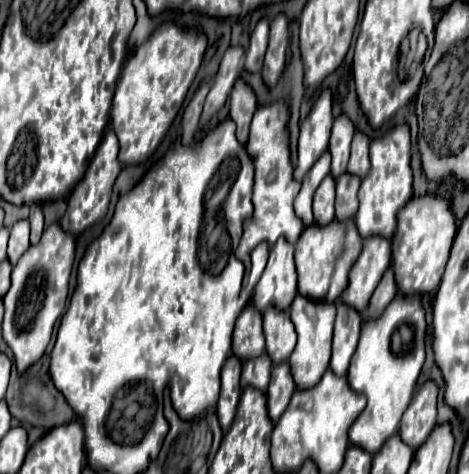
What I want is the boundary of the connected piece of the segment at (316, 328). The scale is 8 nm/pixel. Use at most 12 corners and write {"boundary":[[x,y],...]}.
{"boundary":[[296,297],[296,387],[314,387],[330,363],[334,305]]}

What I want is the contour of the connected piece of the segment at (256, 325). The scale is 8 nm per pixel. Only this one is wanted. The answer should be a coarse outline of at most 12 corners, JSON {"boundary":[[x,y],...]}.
{"boundary":[[248,303],[236,319],[232,353],[264,353],[262,313]]}

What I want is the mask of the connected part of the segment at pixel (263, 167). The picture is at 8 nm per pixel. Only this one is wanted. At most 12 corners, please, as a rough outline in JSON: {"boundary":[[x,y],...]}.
{"boundary":[[288,101],[256,109],[254,217],[235,251],[250,267],[262,241],[296,243],[300,183],[288,147]]}

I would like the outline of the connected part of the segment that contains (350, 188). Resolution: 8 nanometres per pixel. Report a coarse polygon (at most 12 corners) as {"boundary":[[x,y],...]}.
{"boundary":[[336,177],[336,217],[350,219],[358,211],[360,177]]}

